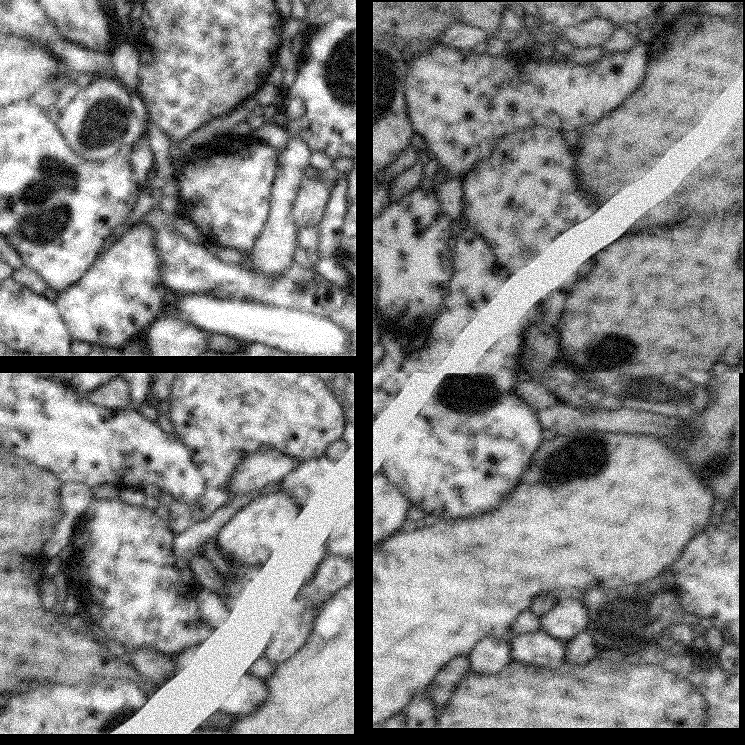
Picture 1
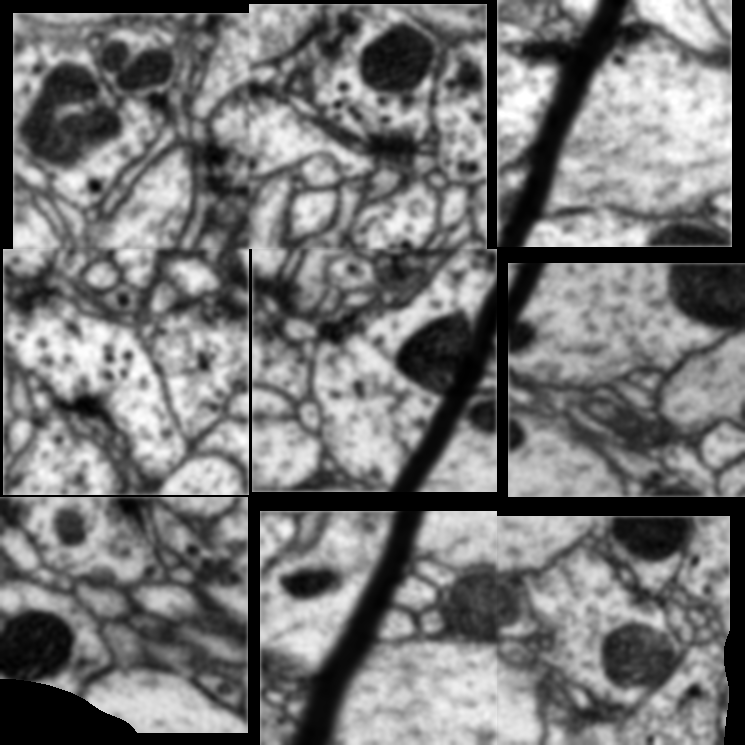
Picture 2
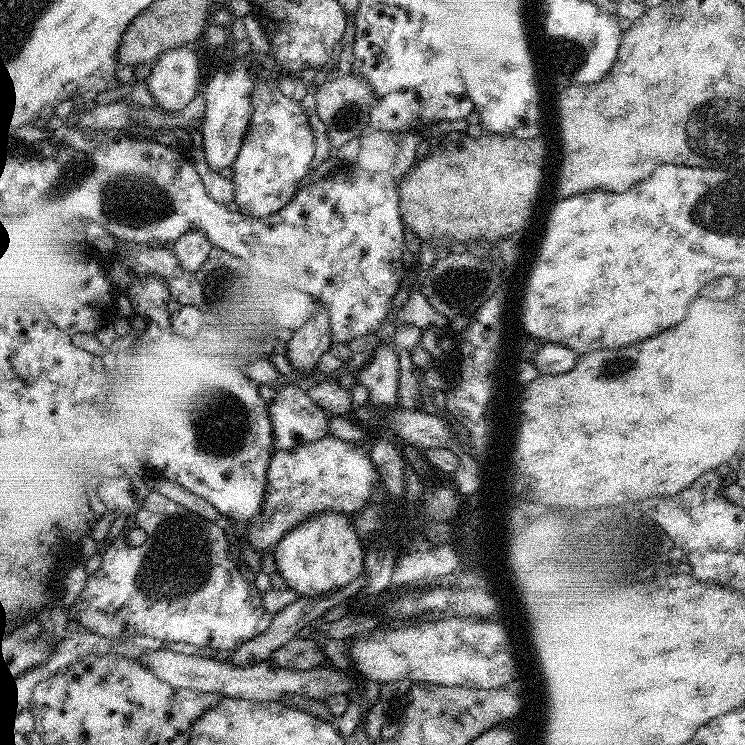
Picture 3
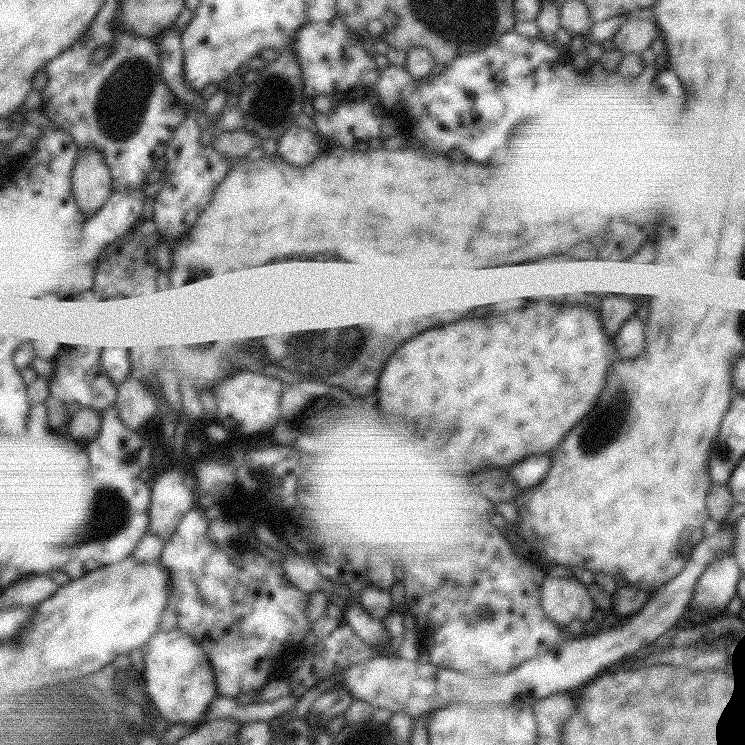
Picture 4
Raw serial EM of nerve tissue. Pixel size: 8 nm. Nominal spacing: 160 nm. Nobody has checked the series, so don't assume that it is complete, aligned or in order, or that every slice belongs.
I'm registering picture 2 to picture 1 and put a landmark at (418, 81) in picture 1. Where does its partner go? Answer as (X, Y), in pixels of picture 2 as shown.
(450, 66)

